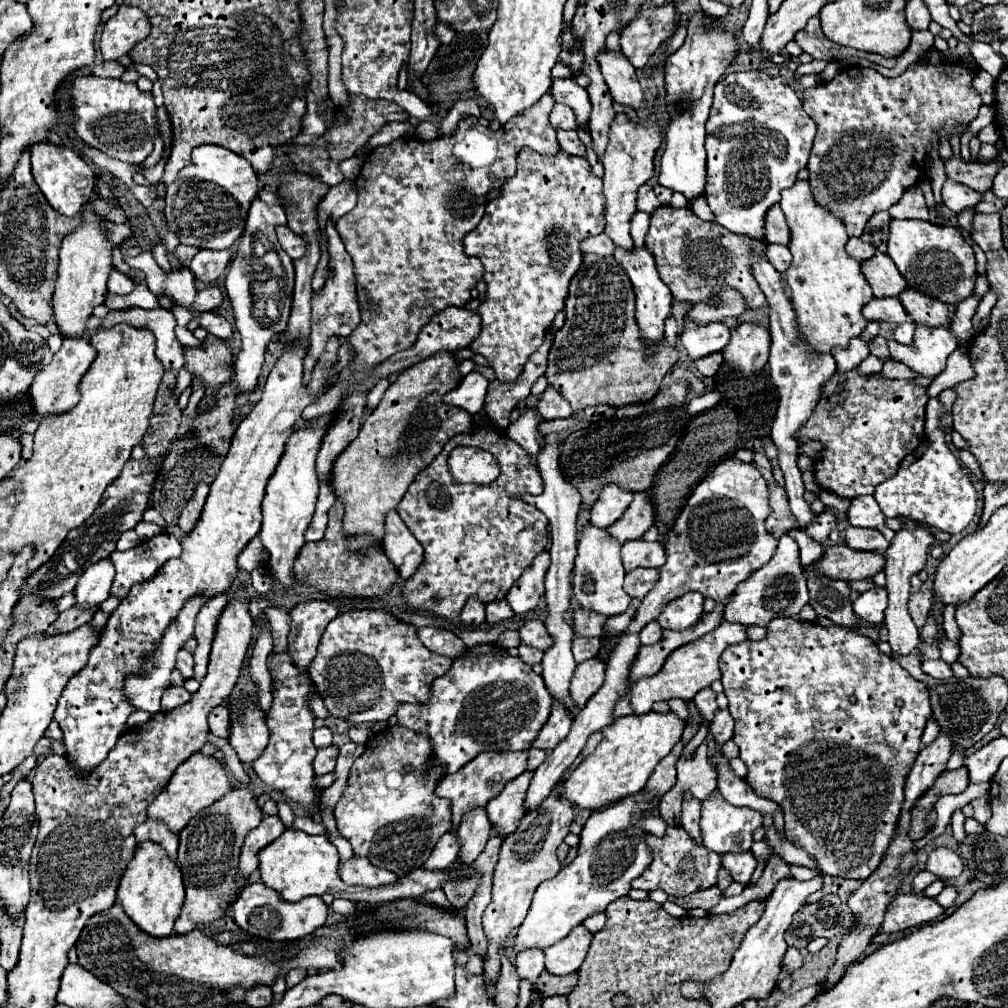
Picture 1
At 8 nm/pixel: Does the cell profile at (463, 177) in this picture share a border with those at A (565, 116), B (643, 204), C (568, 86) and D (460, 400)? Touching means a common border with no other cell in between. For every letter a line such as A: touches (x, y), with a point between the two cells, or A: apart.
A: touches (549, 118)
B: apart
C: touches (552, 96)
D: apart

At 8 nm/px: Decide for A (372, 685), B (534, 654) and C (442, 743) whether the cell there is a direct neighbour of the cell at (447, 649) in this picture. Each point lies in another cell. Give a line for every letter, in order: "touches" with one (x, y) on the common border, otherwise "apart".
A: touches (430, 649)
B: apart
C: touches (460, 655)

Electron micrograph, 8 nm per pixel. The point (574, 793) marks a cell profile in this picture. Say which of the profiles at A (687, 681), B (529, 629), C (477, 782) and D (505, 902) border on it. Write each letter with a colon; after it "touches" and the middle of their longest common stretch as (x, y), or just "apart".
A: touches (642, 714)
B: apart
C: apart
D: touches (564, 798)

